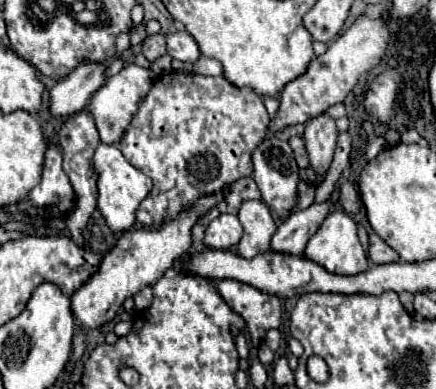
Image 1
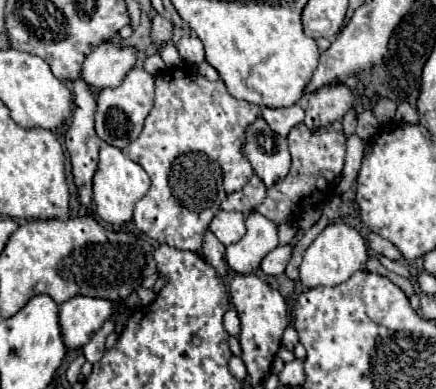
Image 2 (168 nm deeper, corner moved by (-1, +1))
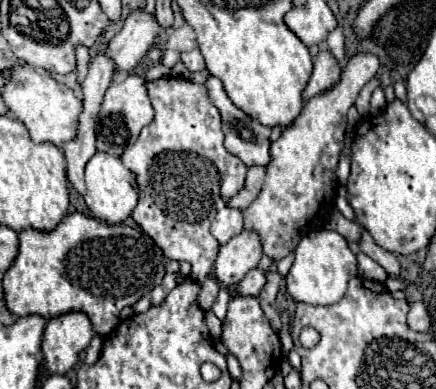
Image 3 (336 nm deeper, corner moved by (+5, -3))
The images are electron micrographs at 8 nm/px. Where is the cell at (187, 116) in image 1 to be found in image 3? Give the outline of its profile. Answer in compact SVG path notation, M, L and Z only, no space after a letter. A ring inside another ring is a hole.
M166 76L146 86L156 110L154 120L140 132L136 144L122 154L122 162L136 176L140 192L132 220L158 244L166 258L190 262L190 276L202 284L220 248L210 234L210 222L228 202L222 188L244 188L246 166L224 148L222 116L210 102L204 84ZM228 180L234 180L234 184Z

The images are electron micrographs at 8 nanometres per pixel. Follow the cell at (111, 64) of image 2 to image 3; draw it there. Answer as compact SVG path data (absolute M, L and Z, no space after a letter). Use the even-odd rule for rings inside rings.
M146 10L132 12L122 30L106 44L106 56L114 60L116 74L130 72L144 58L158 34L158 22Z

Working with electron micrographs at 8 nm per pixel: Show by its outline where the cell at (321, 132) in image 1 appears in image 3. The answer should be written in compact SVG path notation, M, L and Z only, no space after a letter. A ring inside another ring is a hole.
M320 52L318 58L314 60L312 78L310 78L306 90L302 92L304 102L318 96L320 92L326 92L326 90L334 88L336 82L340 82L340 76L342 76L342 68L336 62L336 58L330 52Z

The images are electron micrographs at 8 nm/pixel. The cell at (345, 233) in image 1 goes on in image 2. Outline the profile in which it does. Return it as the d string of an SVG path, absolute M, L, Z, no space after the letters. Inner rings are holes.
M334 222L326 226L304 252L304 260L300 264L300 282L306 288L338 286L346 282L354 272L366 270L366 262L368 262L368 254L366 254L364 238L352 226L344 222Z

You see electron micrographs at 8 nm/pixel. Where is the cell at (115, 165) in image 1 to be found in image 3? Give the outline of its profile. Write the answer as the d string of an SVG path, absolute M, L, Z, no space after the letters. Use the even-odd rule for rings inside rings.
M96 152L88 164L86 164L86 206L92 210L92 214L108 224L122 224L132 210L138 204L138 188L134 174L120 162L118 156L106 154L106 152Z

